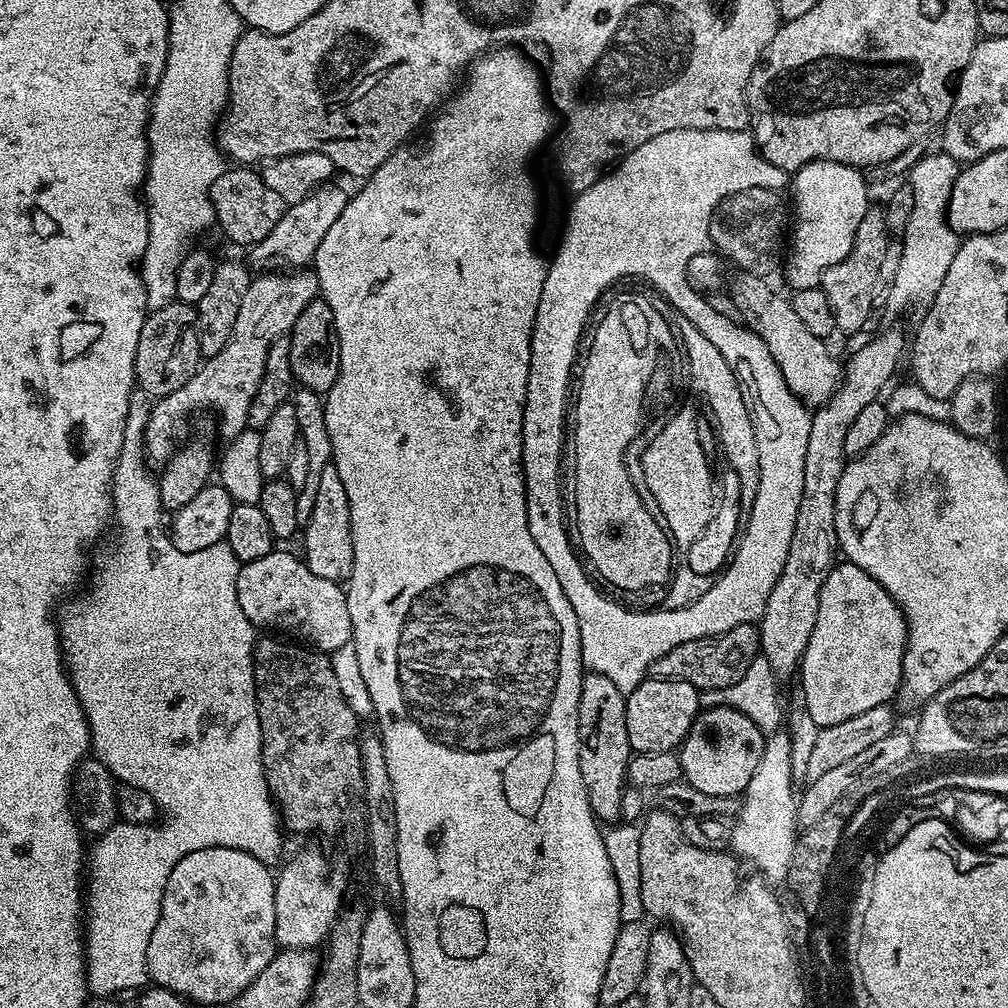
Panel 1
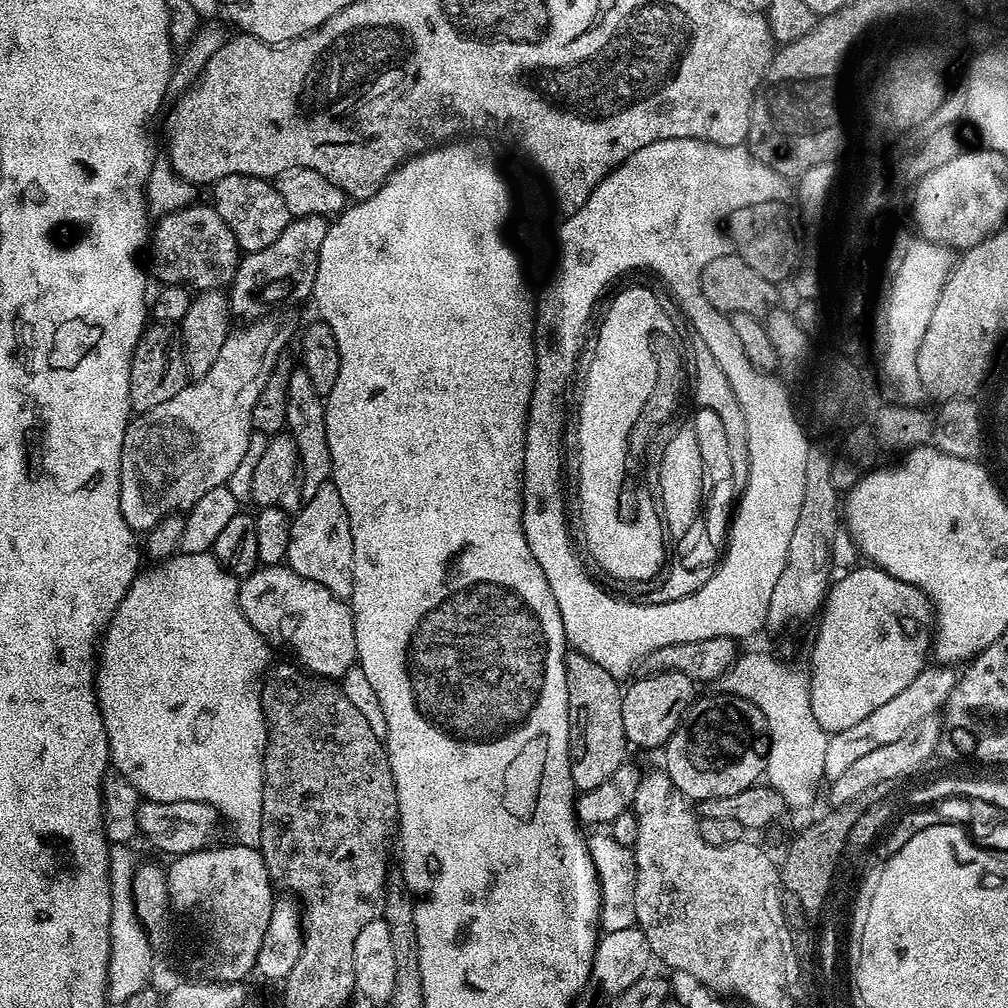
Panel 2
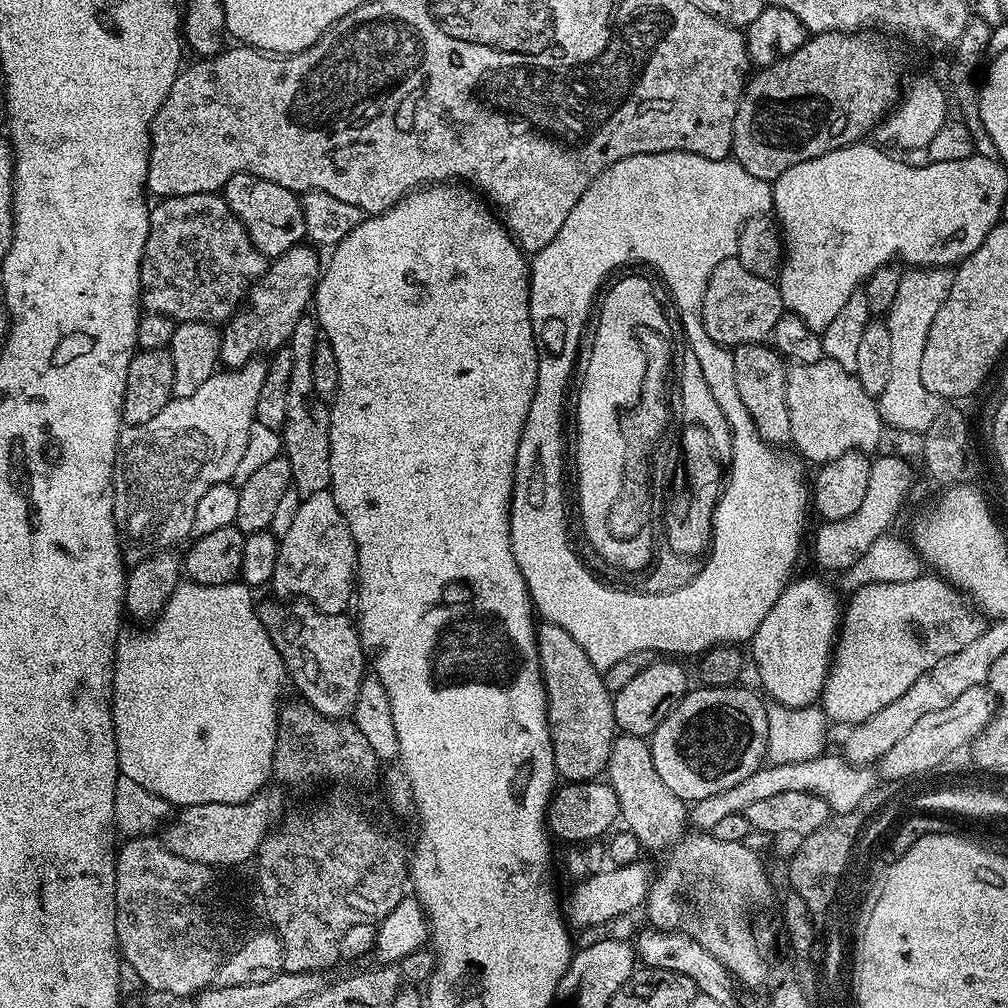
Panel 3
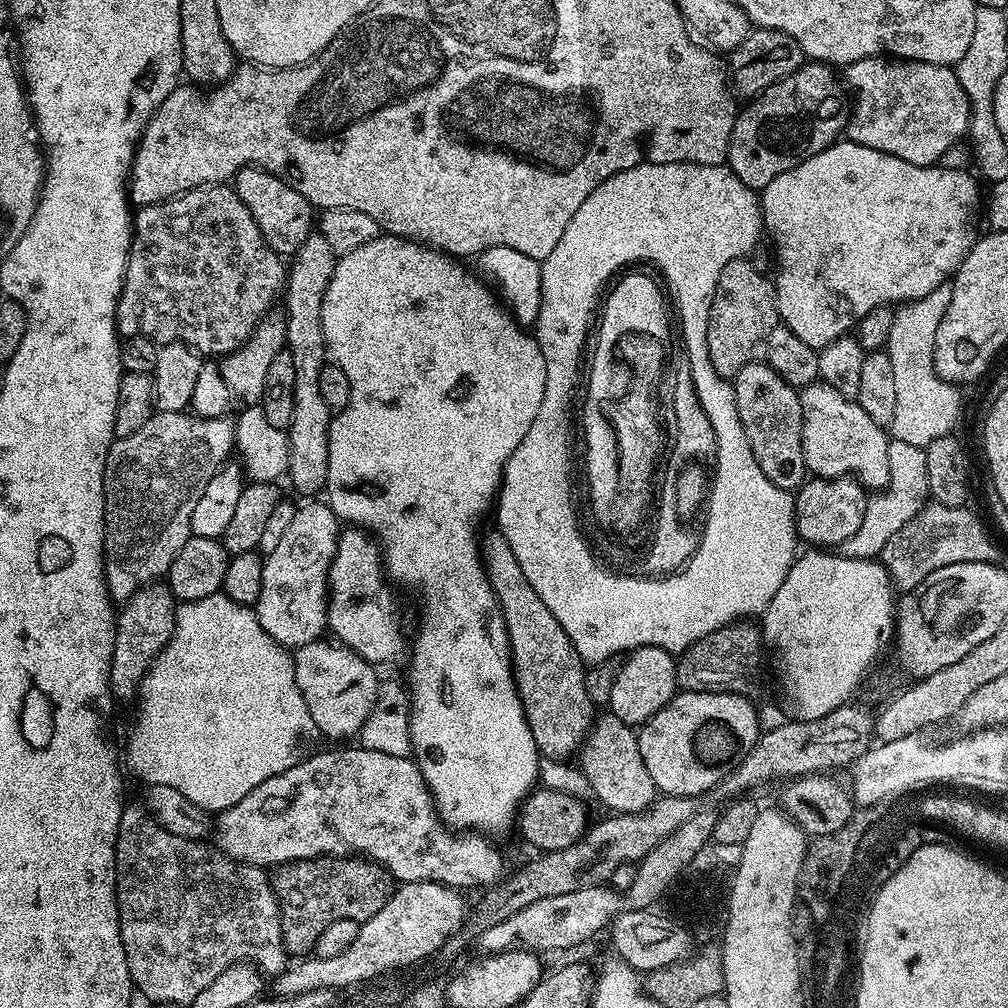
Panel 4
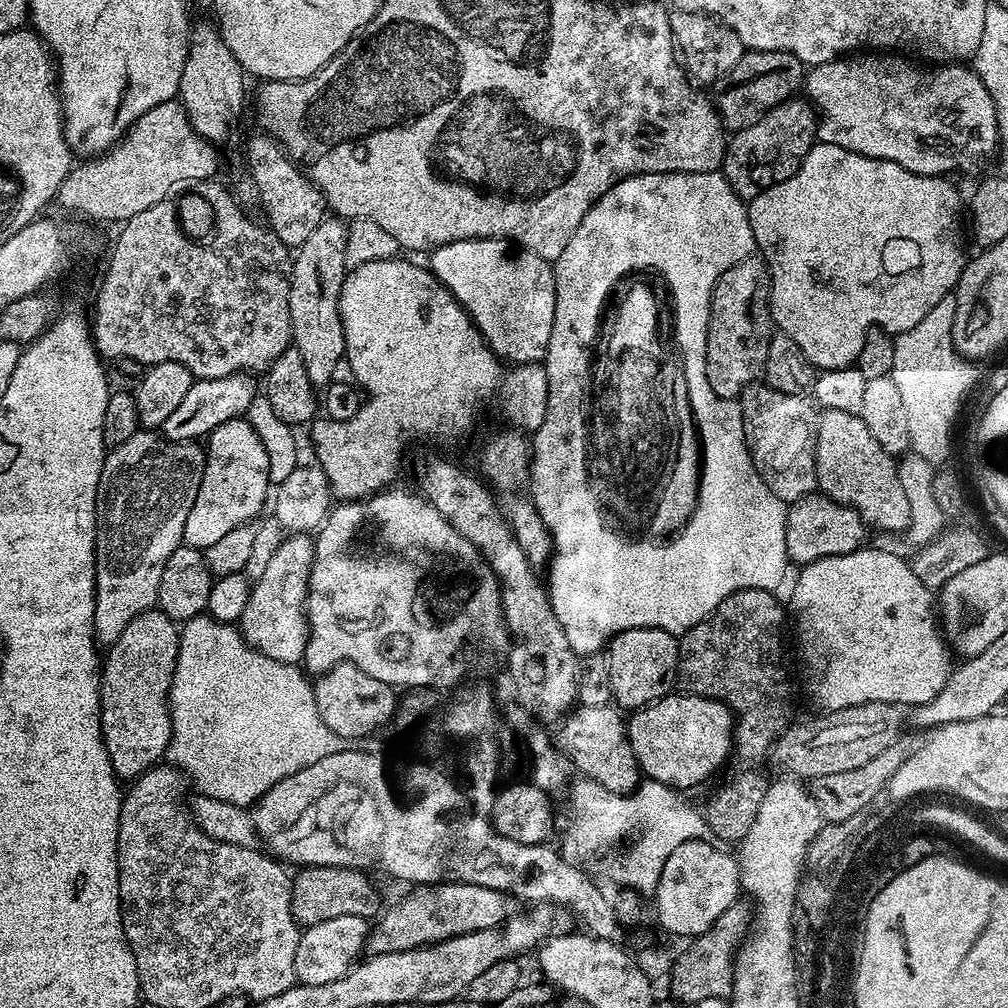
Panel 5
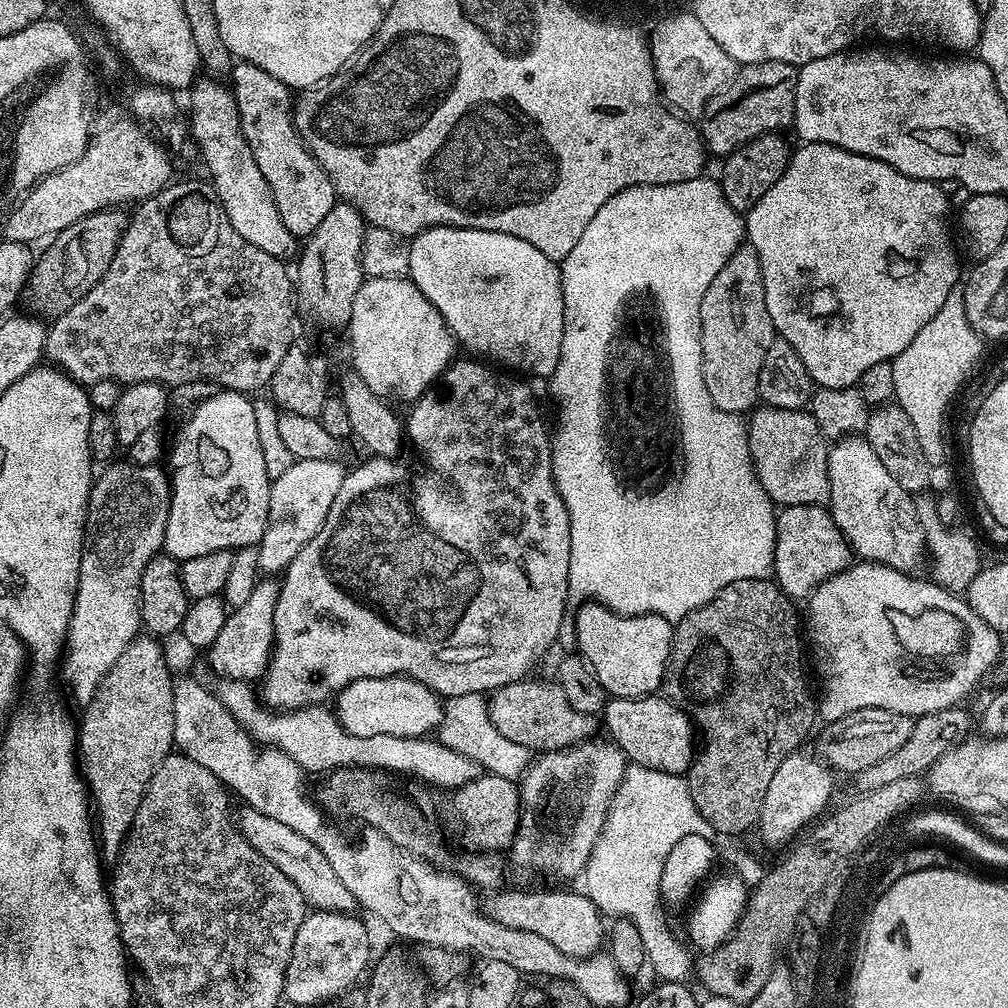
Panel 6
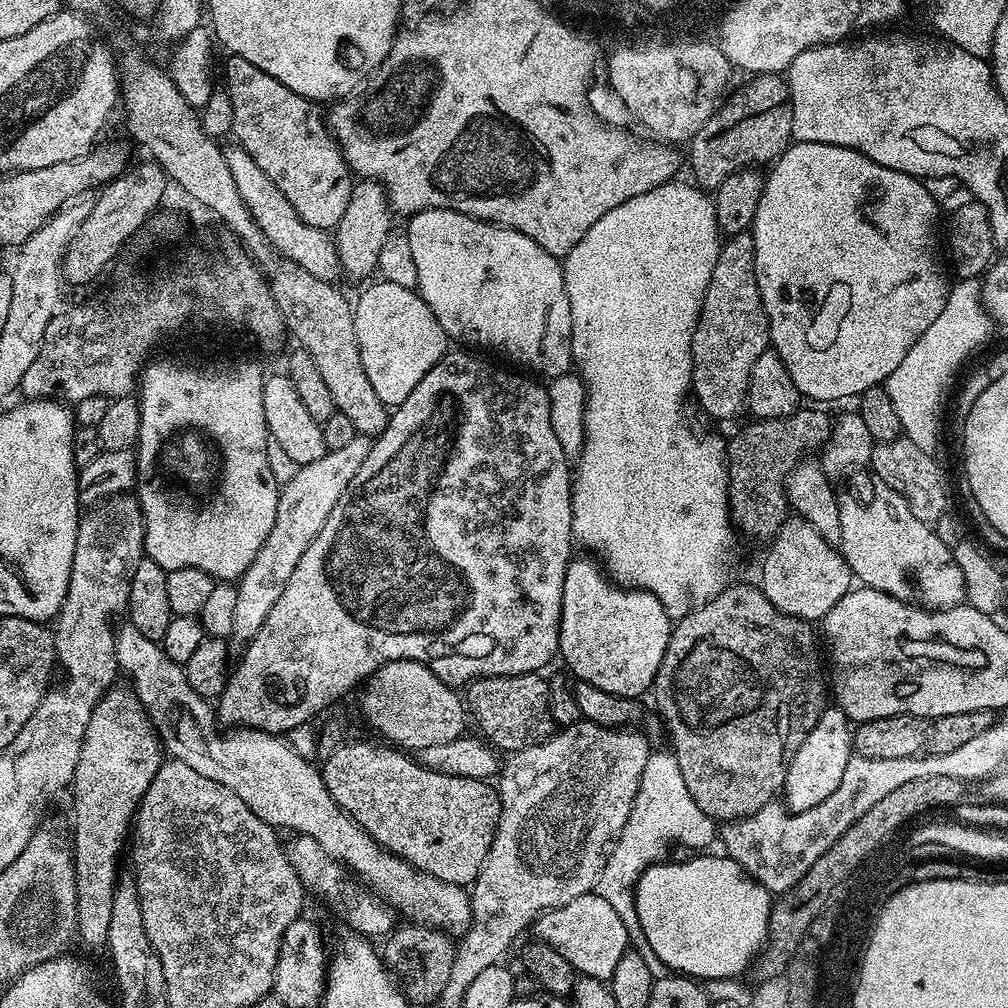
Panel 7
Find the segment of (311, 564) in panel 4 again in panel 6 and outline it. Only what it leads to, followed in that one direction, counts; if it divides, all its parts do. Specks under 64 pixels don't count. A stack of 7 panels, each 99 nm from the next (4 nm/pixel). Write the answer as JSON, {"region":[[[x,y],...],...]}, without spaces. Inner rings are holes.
{"region":[[[264,578],[254,586],[254,594],[250,594],[244,605],[229,611],[222,630],[218,630],[218,638],[214,638],[212,647],[206,652],[209,662],[221,672],[221,677],[249,682],[259,681],[263,677],[268,657],[272,655],[274,606],[279,597],[279,583],[275,579]]]}

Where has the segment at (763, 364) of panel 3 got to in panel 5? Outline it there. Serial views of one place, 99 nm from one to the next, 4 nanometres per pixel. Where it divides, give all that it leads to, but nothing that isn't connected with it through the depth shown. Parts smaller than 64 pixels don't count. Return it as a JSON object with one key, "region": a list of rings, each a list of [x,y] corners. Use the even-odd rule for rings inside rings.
{"region":[[[767,382],[749,384],[738,397],[742,410],[742,426],[746,430],[746,446],[752,455],[758,474],[770,490],[782,501],[791,502],[817,491],[816,439],[818,438],[818,408],[807,395],[786,394]]]}

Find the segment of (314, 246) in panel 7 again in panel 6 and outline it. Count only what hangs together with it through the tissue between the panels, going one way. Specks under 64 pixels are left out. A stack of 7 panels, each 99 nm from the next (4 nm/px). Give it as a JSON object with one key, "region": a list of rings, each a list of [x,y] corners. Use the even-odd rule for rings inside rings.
{"region":[[[200,78],[193,83],[190,95],[192,143],[195,144],[199,155],[204,155],[204,164],[208,167],[207,179],[226,218],[230,218],[230,226],[234,226],[234,230],[238,230],[238,234],[242,234],[242,238],[250,242],[250,246],[258,246],[258,250],[266,250],[266,254],[288,258],[292,251],[297,251],[298,240],[290,234],[290,230],[286,230],[286,225],[278,214],[278,206],[274,204],[270,182],[266,182],[262,170],[258,170],[258,162],[254,162],[254,154],[250,154],[250,146],[246,146],[246,138],[240,129],[238,106],[231,87],[219,80]]]}

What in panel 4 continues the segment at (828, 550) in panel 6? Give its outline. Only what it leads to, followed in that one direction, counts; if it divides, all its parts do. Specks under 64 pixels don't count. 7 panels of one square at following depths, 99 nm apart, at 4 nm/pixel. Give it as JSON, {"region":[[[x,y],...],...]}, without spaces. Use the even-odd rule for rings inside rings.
{"region":[[[855,476],[808,478],[795,493],[796,534],[808,546],[841,546],[857,533],[866,512],[869,493]]]}

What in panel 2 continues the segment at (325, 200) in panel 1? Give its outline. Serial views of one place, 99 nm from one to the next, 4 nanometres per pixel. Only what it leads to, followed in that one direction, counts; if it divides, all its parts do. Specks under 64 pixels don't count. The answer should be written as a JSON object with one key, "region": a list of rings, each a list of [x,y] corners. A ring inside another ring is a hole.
{"region":[[[322,216],[294,218],[282,230],[275,242],[266,250],[241,255],[240,265],[230,285],[230,303],[233,317],[251,322],[269,315],[271,308],[283,304],[300,304],[311,297],[314,278],[318,274],[318,254],[322,250],[322,238],[326,238],[329,221]]]}

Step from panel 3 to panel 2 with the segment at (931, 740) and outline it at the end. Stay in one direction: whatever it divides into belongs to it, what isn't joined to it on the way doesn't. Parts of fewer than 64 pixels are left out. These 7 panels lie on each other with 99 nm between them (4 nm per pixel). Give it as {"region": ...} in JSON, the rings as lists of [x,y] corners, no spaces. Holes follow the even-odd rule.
{"region":[[[939,715],[930,718],[922,718],[918,726],[906,730],[902,738],[895,742],[889,742],[886,746],[878,746],[878,750],[870,750],[863,758],[858,758],[843,774],[830,781],[832,789],[828,792],[828,804],[835,806],[850,802],[850,798],[858,798],[858,794],[870,791],[872,788],[880,788],[884,784],[896,782],[900,775],[908,775],[911,772],[919,773],[923,764],[936,752],[940,744],[940,732],[942,733],[942,720]]]}

